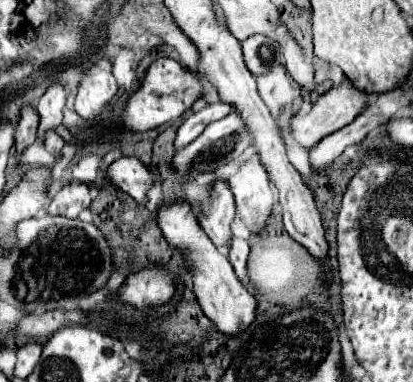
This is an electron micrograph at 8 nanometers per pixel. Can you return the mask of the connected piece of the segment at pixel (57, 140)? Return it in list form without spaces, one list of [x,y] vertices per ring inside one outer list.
[[[52,131],[52,133],[48,133],[48,137],[46,137],[46,141],[44,141],[44,147],[46,147],[46,151],[52,153],[54,157],[60,157],[60,155],[62,155],[62,147],[64,147],[64,139],[62,139],[56,131]]]

